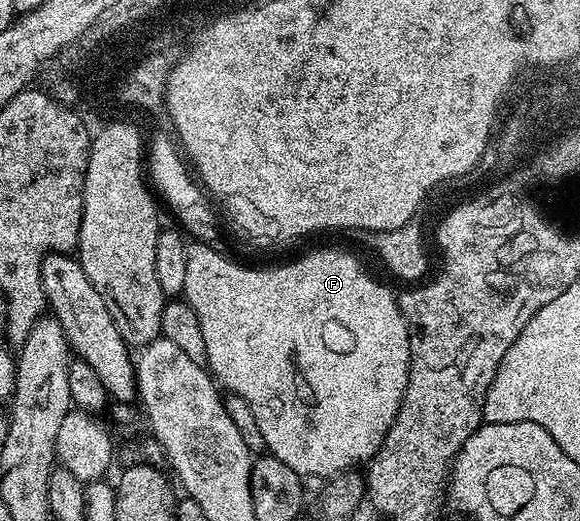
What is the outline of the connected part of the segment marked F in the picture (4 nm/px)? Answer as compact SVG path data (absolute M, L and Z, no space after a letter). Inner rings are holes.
M193 242L188 245L188 273L185 274L183 296L189 306L197 310L197 319L204 332L206 367L224 389L228 388L226 391L230 395L245 398L249 410L253 410L253 418L257 418L257 426L261 429L261 438L265 438L267 452L285 462L285 466L289 466L289 470L293 470L301 478L330 478L359 466L355 464L362 465L370 461L378 452L389 426L393 426L397 418L397 410L403 404L403 395L409 382L411 330L406 318L401 314L396 293L391 293L381 281L374 280L359 265L357 257L350 256L347 252L338 252L335 248L327 248L324 252L311 252L289 264L273 268L251 268L235 262L209 245L207 242Z

